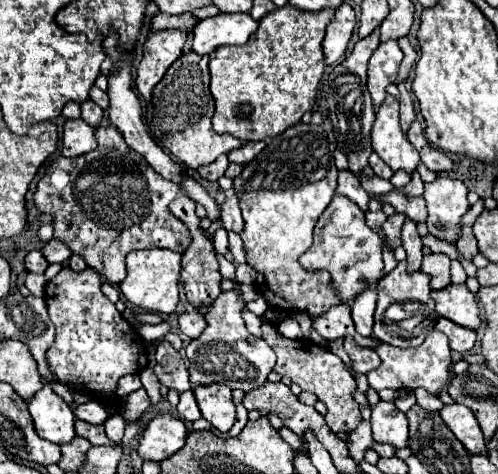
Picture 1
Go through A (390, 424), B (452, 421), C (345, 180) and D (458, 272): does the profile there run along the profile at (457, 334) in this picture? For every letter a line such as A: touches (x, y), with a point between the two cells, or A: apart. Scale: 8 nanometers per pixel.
A: apart
B: apart
C: apart
D: apart

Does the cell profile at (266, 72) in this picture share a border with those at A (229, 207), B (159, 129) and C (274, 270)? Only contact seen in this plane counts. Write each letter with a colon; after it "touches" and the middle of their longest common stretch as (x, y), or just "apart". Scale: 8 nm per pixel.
A: apart
B: touches (214, 108)
C: touches (284, 130)

